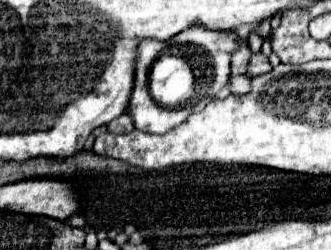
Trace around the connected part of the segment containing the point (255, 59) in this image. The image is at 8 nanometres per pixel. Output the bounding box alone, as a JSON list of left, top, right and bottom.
[246,53,272,77]

